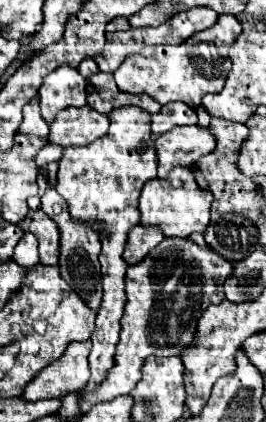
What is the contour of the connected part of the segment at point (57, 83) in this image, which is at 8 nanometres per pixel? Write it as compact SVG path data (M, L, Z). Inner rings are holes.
M61 65L49 77L43 79L39 87L39 107L45 123L53 123L55 115L65 107L83 107L85 103L85 79L77 69Z

